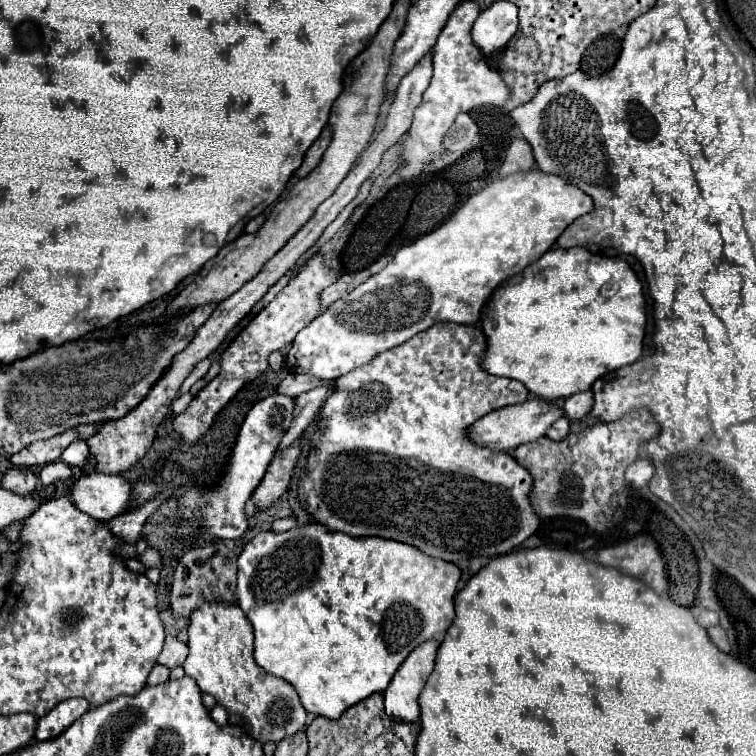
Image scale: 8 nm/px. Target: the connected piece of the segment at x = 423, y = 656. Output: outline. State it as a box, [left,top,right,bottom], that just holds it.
[384,641,438,723]

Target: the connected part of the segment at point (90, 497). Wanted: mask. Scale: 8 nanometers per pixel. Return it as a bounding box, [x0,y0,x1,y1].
[68,475,130,521]

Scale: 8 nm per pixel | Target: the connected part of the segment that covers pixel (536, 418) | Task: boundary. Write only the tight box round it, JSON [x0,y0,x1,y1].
[470,399,562,451]

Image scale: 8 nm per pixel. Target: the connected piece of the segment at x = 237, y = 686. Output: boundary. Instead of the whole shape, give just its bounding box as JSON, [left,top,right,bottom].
[184,605,306,743]

